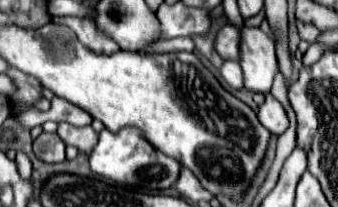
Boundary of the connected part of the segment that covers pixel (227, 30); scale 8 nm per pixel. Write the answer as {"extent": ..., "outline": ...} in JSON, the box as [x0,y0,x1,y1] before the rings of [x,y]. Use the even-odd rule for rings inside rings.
{"extent":[215,24,239,60],"outline":[[[225,24],[215,36],[215,50],[223,60],[239,60],[239,30]]]}

